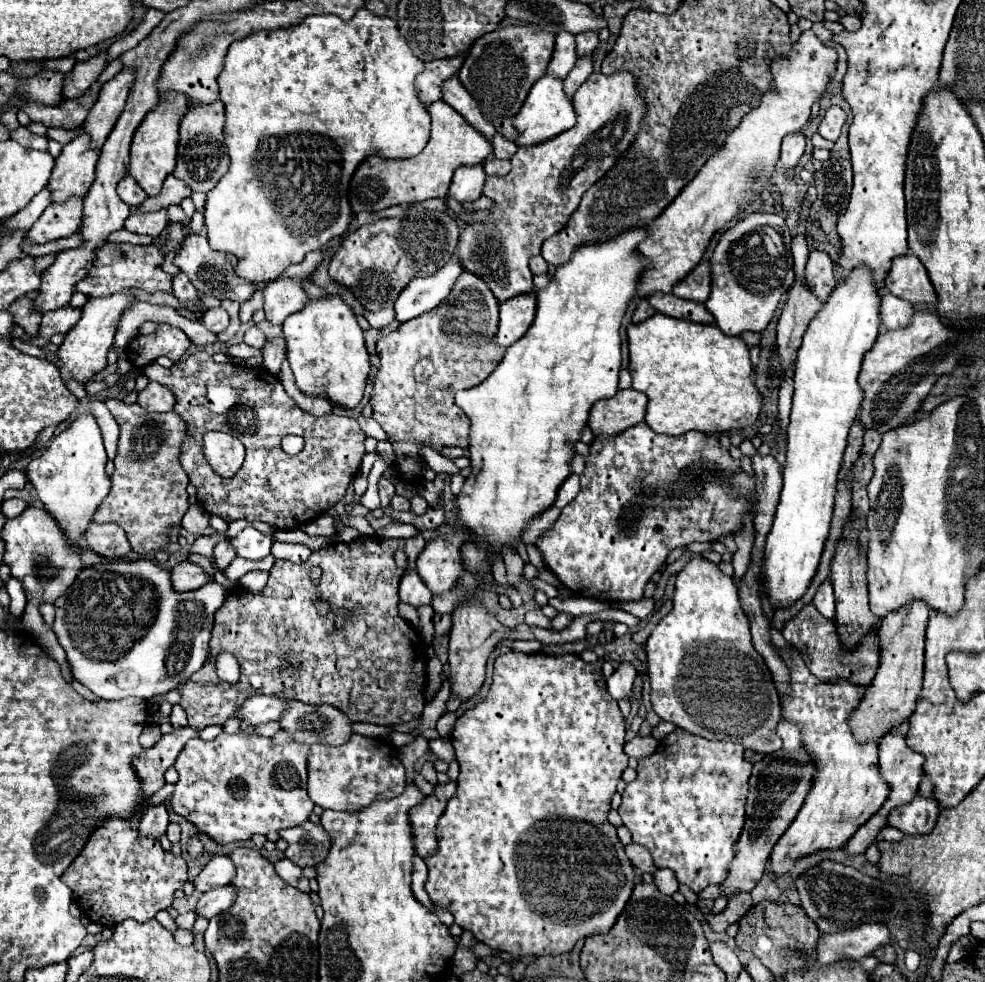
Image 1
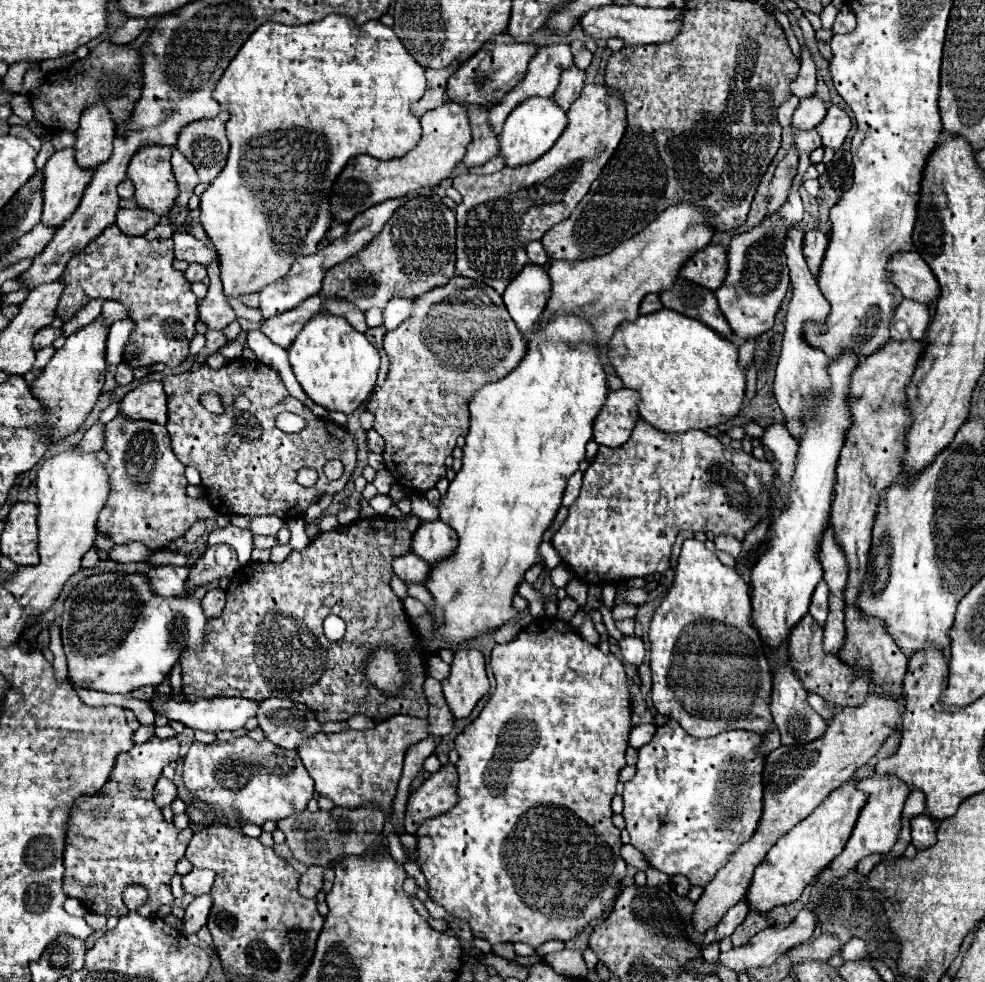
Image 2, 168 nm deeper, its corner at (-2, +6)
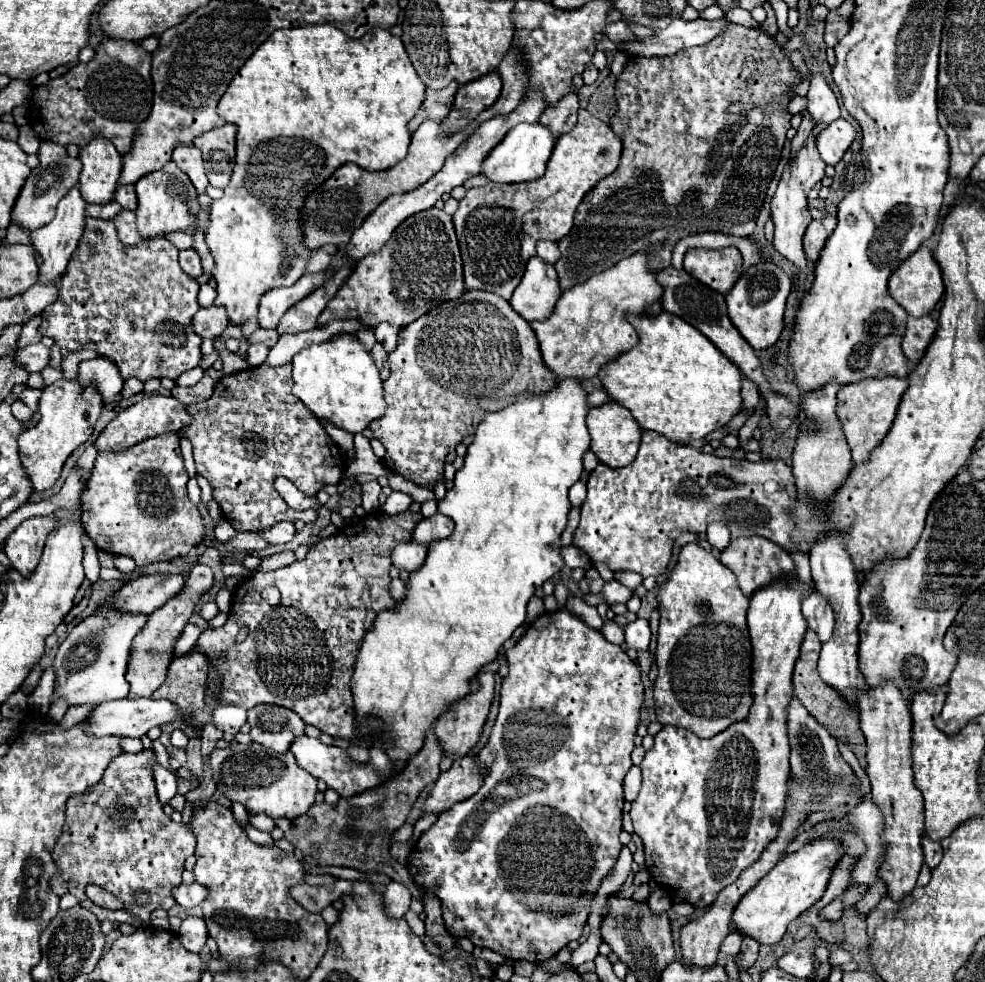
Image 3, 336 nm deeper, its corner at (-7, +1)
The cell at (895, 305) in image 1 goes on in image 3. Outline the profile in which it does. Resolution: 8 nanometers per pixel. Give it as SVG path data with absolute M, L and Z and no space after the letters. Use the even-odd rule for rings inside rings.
M909 317L907 331L903 337L905 357L919 363L933 339L937 327L939 327L937 321L933 321L931 317Z

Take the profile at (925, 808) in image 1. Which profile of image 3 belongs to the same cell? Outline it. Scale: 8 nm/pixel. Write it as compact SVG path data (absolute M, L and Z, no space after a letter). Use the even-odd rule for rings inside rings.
M929 837L921 839L921 847L923 847L923 855L925 855L925 865L929 869L935 869L943 857L943 849L939 841L931 841Z

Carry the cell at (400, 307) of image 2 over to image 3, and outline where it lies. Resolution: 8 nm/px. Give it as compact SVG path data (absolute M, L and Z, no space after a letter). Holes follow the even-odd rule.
M379 323L375 329L375 337L387 353L391 353L397 347L397 335L399 331L395 327L389 327L389 323Z

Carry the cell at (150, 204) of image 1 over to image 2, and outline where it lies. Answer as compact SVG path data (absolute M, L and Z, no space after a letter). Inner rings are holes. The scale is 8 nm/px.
M174 148L172 152L172 172L178 184L178 198L176 198L176 206L188 206L188 200L198 184L198 174L194 170L194 166L182 158L182 154Z

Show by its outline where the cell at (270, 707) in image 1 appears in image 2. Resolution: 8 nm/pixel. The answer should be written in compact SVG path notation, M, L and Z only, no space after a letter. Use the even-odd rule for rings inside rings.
M210 698L210 700L196 700L196 702L176 702L176 700L152 700L152 708L154 712L164 714L168 720L178 720L188 728L196 728L196 730L204 730L204 732L218 732L218 730L238 730L246 724L248 718L256 716L258 712L258 702L256 700L248 700L248 698Z

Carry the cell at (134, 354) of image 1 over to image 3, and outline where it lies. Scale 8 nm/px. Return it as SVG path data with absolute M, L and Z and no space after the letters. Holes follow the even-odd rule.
M89 217L77 251L73 251L69 259L69 271L61 279L59 295L41 313L43 323L39 325L39 333L51 337L55 345L61 347L63 357L93 343L97 357L113 361L119 367L123 381L131 377L137 377L143 383L153 377L169 377L175 381L181 373L197 367L203 357L201 337L197 337L191 327L191 319L199 309L199 283L181 271L177 253L179 251L165 237L145 239L137 245L123 245L111 221Z

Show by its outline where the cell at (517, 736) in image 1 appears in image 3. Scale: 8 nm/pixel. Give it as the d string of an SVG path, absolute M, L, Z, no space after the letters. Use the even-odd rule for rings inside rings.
M557 609L557 611L553 611L553 613L543 613L543 615L527 629L527 633L525 633L525 635L507 651L507 663L509 663L509 675L507 675L507 677L503 679L503 683L501 683L501 707L499 707L499 715L497 715L497 721L495 721L495 727L493 727L493 731L491 731L491 737L489 737L487 745L485 745L485 747L481 749L481 753L477 755L477 761L483 763L483 765L487 765L487 777L485 777L481 789L479 789L473 797L469 797L469 799L465 799L465 801L453 805L449 811L443 811L443 813L439 815L437 823L435 823L427 833L423 833L423 835L419 837L419 841L415 843L415 847L413 847L411 853L409 853L407 869L409 869L411 877L413 877L413 881L415 881L419 887L423 887L423 891L425 891L427 895L435 895L435 897L441 901L443 925L445 925L445 929L447 929L453 937L467 937L467 939L471 939L473 945L477 945L477 947L487 947L487 949L491 949L491 951L495 951L495 953L499 953L499 955L503 955L503 957L507 957L507 959L527 961L527 963L539 965L539 963L543 963L543 961L555 957L559 949L567 947L567 943L571 943L571 941L575 941L575 939L581 937L581 929L583 929L583 925L585 925L585 921L587 921L589 903L593 901L593 897L595 897L595 893L597 893L597 889L599 889L599 885L601 885L601 879L613 869L613 865L615 865L617 857L619 857L619 851L621 851L621 847L623 847L623 845L619 843L619 833L621 833L621 805L623 805L623 801L625 801L625 799L623 799L623 777L625 777L625 773L631 769L631 751L633 751L633 747L635 747L635 745L633 745L633 739L635 739L635 733L637 733L637 727L639 727L639 711L641 711L641 705L643 705L643 681L641 681L641 673L639 673L637 663L631 661L631 659L627 657L627 653L623 651L621 645L609 643L609 641L603 637L601 631L597 631L597 629L585 625L585 623L583 623L579 617L575 617L569 609Z

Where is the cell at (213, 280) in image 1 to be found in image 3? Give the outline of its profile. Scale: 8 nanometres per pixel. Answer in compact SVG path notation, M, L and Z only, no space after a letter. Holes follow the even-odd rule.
M193 249L181 251L181 253L179 253L179 263L181 263L181 269L183 269L189 277L193 277L193 279L197 279L197 277L203 273L203 269L201 269L201 259L199 259L199 255L197 255Z

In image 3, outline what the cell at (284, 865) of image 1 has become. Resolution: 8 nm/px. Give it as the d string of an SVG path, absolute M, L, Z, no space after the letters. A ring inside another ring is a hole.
M339 879L333 885L321 885L321 887L299 883L299 885L293 885L289 893L309 913L321 913L327 905L335 903L337 899L345 895L353 895L353 883L345 879Z

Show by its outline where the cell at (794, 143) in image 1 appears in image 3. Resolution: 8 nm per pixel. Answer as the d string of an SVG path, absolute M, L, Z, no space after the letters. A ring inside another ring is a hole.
M813 73L811 75L811 87L807 93L807 111L811 113L813 121L819 125L829 125L835 119L839 119L839 103L835 93L831 91L831 87L827 85L825 77L821 73Z

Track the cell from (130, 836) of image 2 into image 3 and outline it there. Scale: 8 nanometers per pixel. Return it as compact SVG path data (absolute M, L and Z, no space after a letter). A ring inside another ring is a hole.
M143 749L139 753L121 753L117 759L109 763L99 783L89 787L89 791L71 797L67 803L67 819L63 825L63 833L53 849L53 863L57 867L57 875L49 879L49 887L59 897L65 893L75 895L79 903L85 909L89 909L93 915L97 915L101 921L109 919L115 923L133 923L133 917L139 917L141 921L147 923L157 907L171 909L175 905L175 899L171 897L171 889L177 883L181 883L185 859L195 851L195 835L189 831L189 827L183 823L173 823L171 817L163 813L163 805L157 799L153 773L151 773L151 767L155 763L157 763L155 753L149 749ZM87 885L101 885L103 889L119 897L125 903L125 909L109 911L95 905L85 895ZM137 891L149 893L151 899L145 905L137 903L135 901Z

